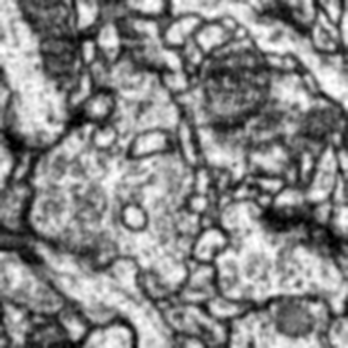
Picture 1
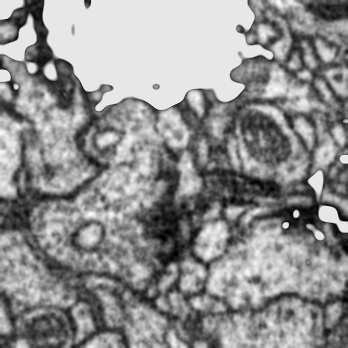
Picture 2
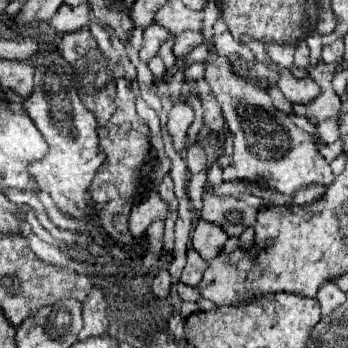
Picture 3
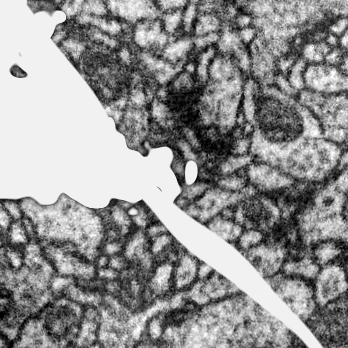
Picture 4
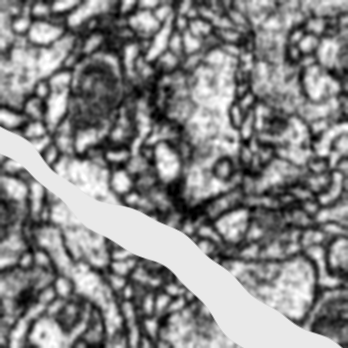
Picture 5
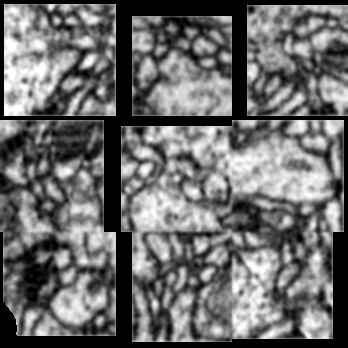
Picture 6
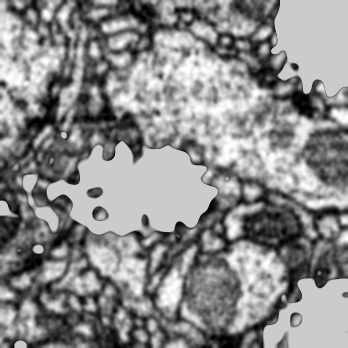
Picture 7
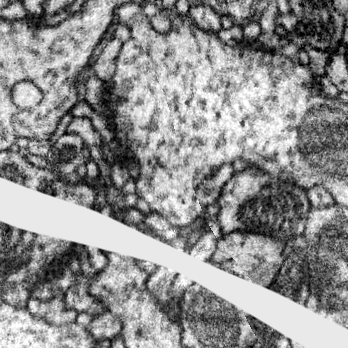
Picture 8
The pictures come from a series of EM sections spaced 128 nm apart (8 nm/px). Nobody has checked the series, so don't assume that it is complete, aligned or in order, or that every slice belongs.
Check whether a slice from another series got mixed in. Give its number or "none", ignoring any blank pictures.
none

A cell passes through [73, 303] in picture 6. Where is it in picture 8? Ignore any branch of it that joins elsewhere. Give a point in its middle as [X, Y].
[77, 297]

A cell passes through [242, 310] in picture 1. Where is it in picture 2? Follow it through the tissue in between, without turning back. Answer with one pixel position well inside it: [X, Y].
[203, 304]

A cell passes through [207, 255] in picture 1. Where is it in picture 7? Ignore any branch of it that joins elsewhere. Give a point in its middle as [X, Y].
[262, 221]

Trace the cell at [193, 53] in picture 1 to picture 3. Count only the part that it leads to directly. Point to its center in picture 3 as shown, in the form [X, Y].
[185, 43]

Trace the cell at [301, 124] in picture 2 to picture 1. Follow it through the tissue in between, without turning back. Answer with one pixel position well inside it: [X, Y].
[307, 163]

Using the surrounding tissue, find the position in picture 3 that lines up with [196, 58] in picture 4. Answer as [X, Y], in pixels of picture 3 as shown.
[181, 70]

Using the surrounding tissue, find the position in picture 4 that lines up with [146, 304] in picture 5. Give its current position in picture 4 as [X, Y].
[144, 300]

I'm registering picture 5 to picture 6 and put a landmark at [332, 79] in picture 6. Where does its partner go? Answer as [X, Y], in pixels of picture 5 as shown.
[328, 75]

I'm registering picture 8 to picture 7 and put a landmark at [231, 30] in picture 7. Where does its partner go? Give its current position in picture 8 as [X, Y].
[226, 18]

